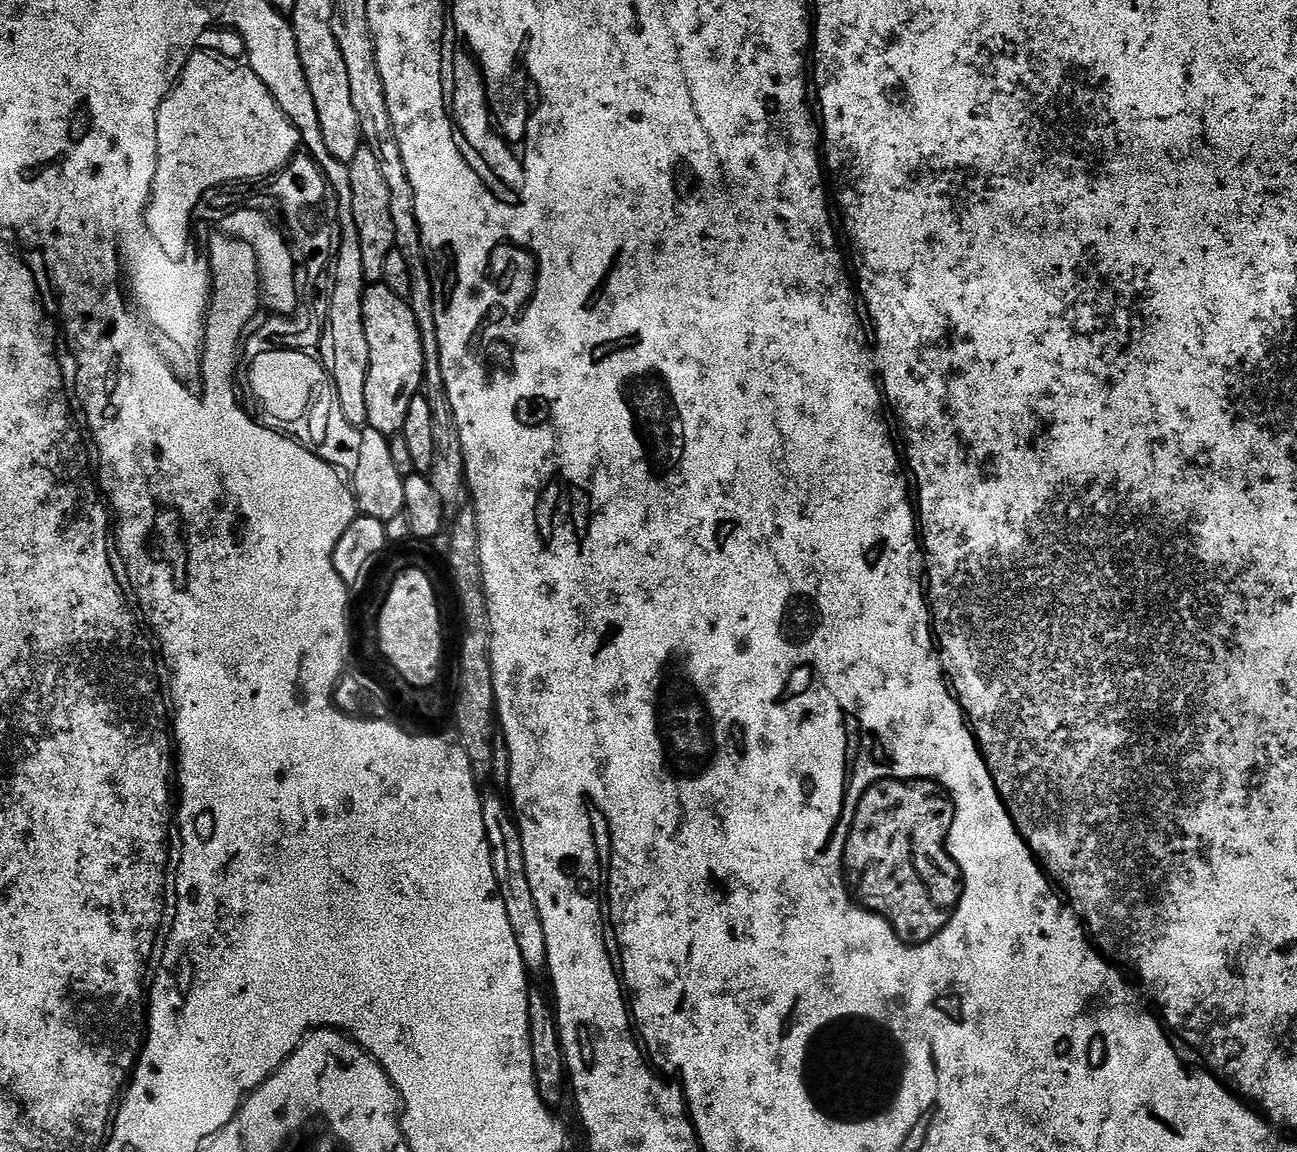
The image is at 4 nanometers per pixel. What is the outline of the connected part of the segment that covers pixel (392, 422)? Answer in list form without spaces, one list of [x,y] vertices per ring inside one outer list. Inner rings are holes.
[[[383,282],[368,284],[364,290],[362,318],[368,347],[368,377],[366,378],[367,427],[378,430],[389,438],[403,433],[406,410],[410,402],[421,395],[424,383],[422,338],[418,322],[407,299]]]

